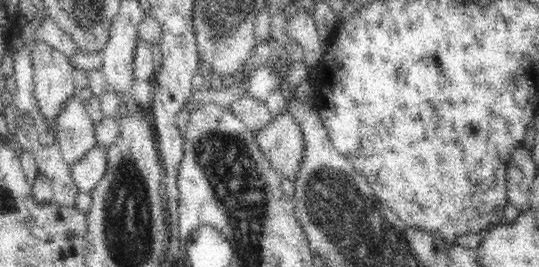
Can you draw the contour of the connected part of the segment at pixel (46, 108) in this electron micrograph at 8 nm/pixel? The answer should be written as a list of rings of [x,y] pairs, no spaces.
[[[35,42],[32,45],[32,67],[34,68],[34,83],[35,83],[35,98],[37,100],[40,111],[36,114],[39,120],[45,120],[48,122],[47,128],[50,128],[49,132],[54,132],[51,136],[54,137],[54,143],[57,144],[57,132],[60,111],[64,106],[64,103],[75,96],[74,94],[74,76],[72,73],[75,69],[70,65],[70,59],[58,50],[47,43]]]

